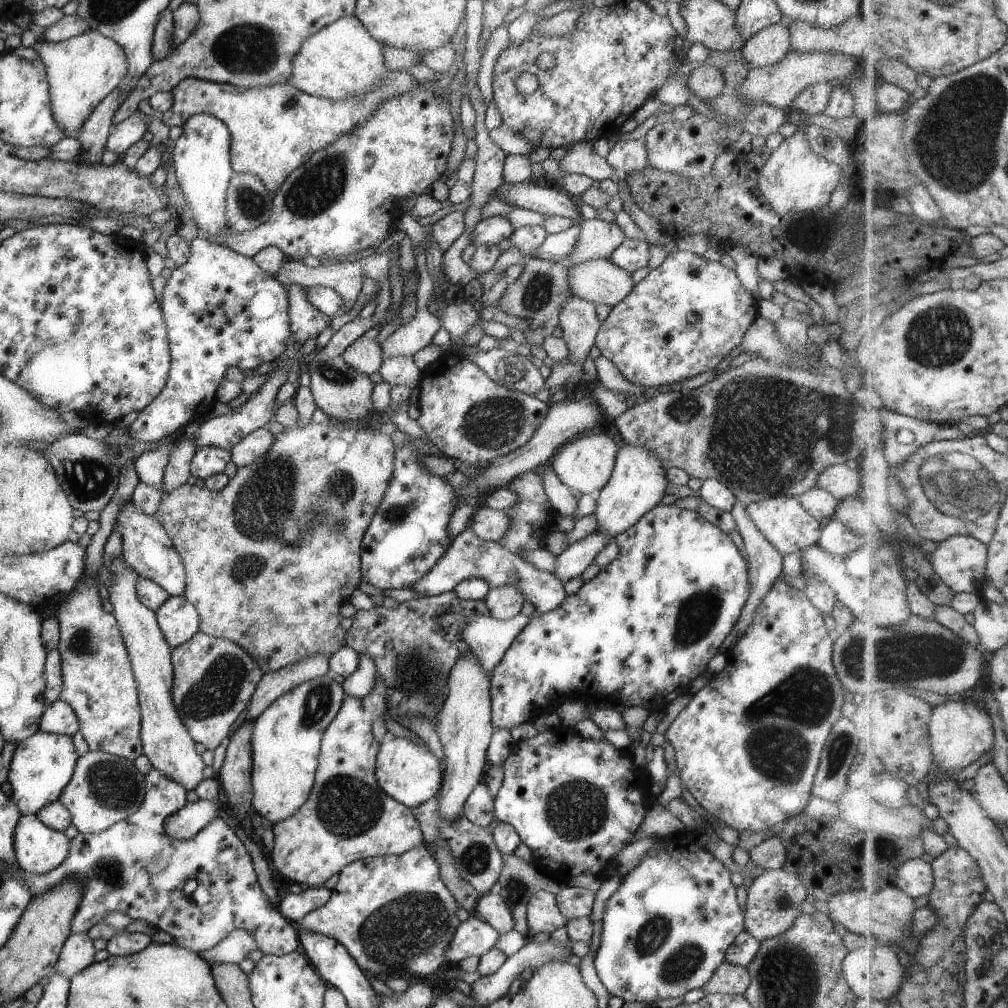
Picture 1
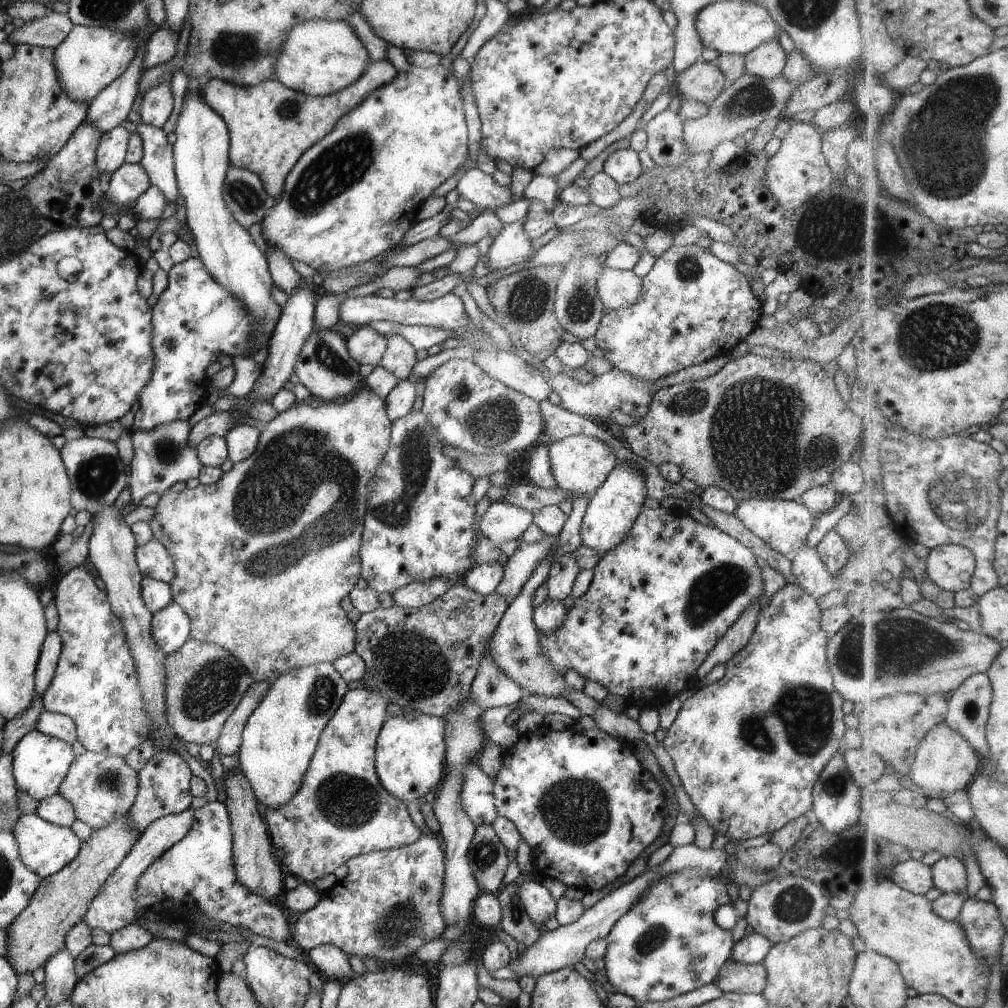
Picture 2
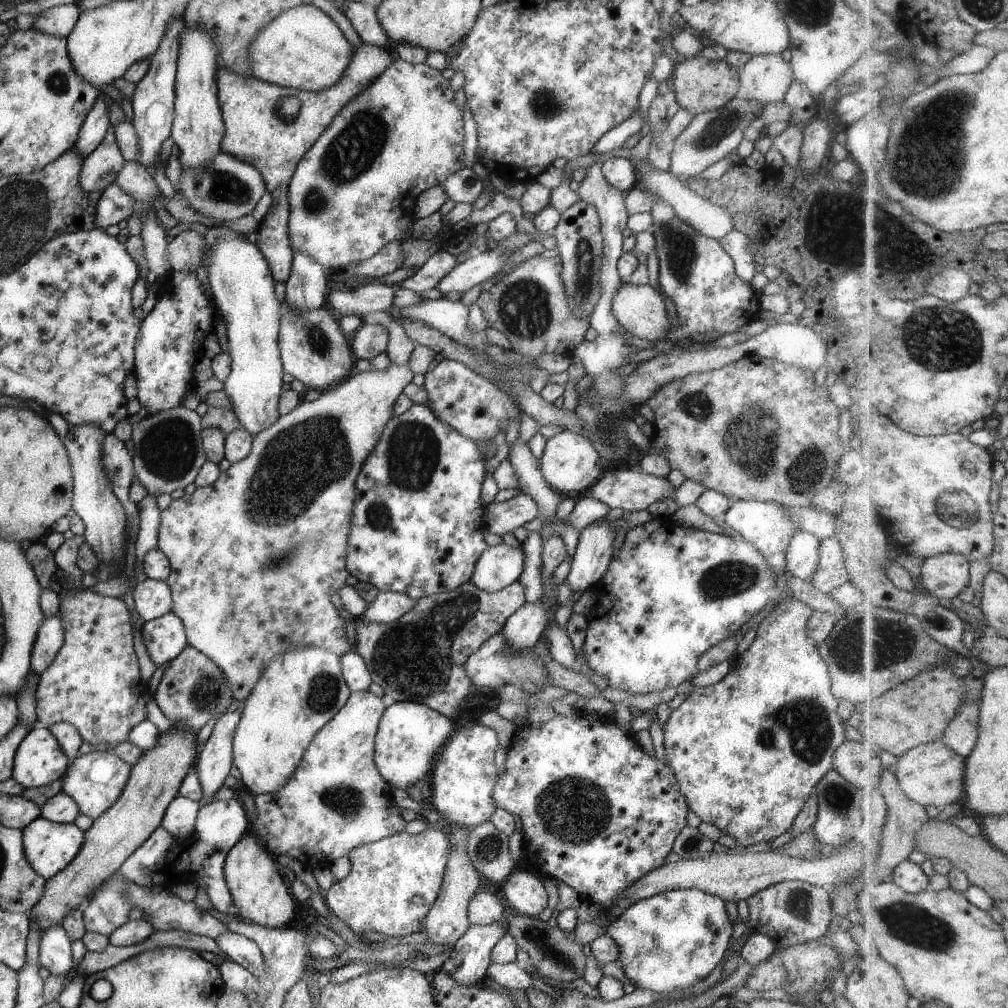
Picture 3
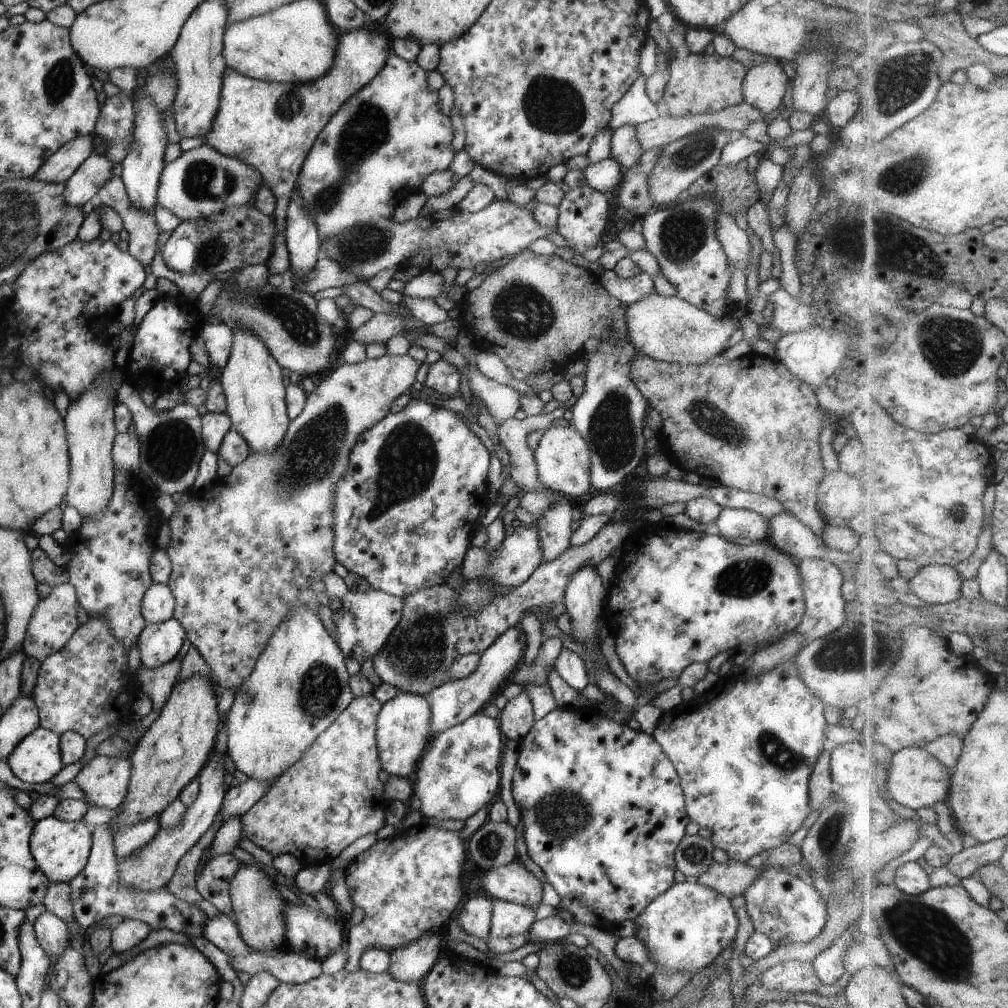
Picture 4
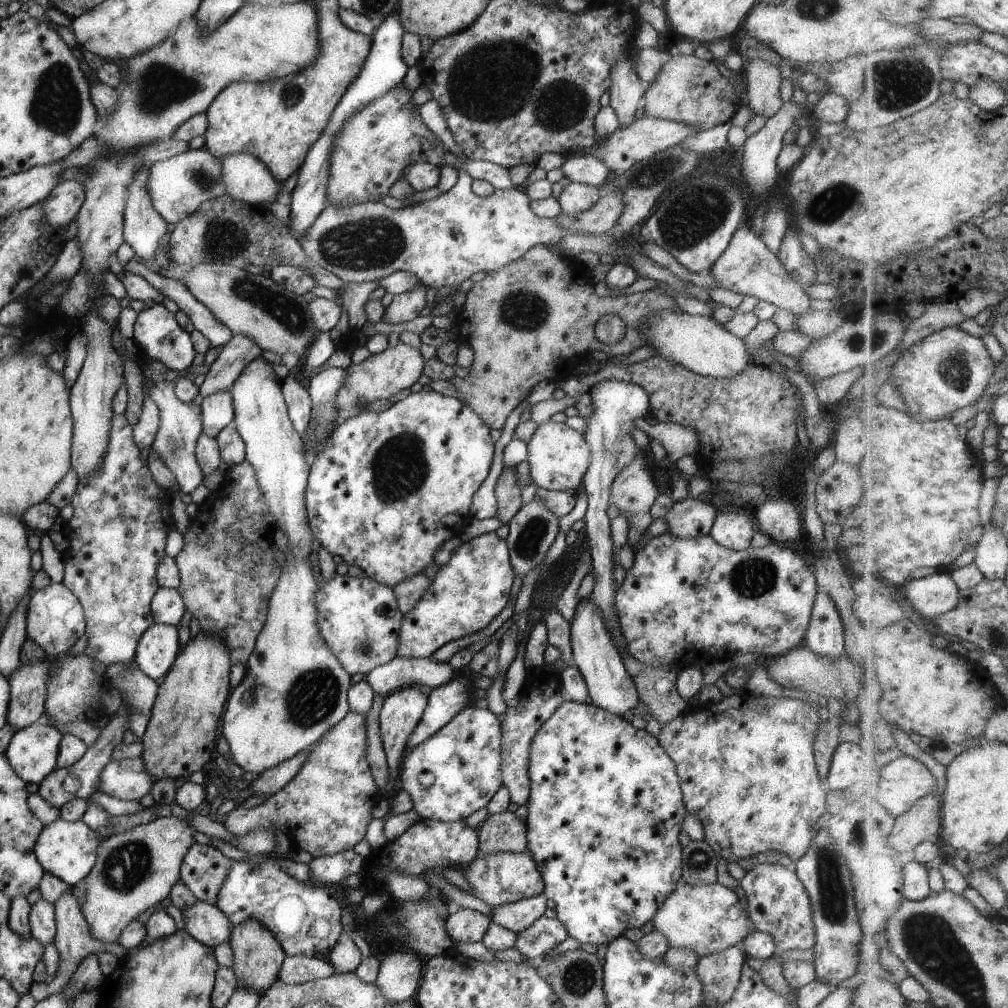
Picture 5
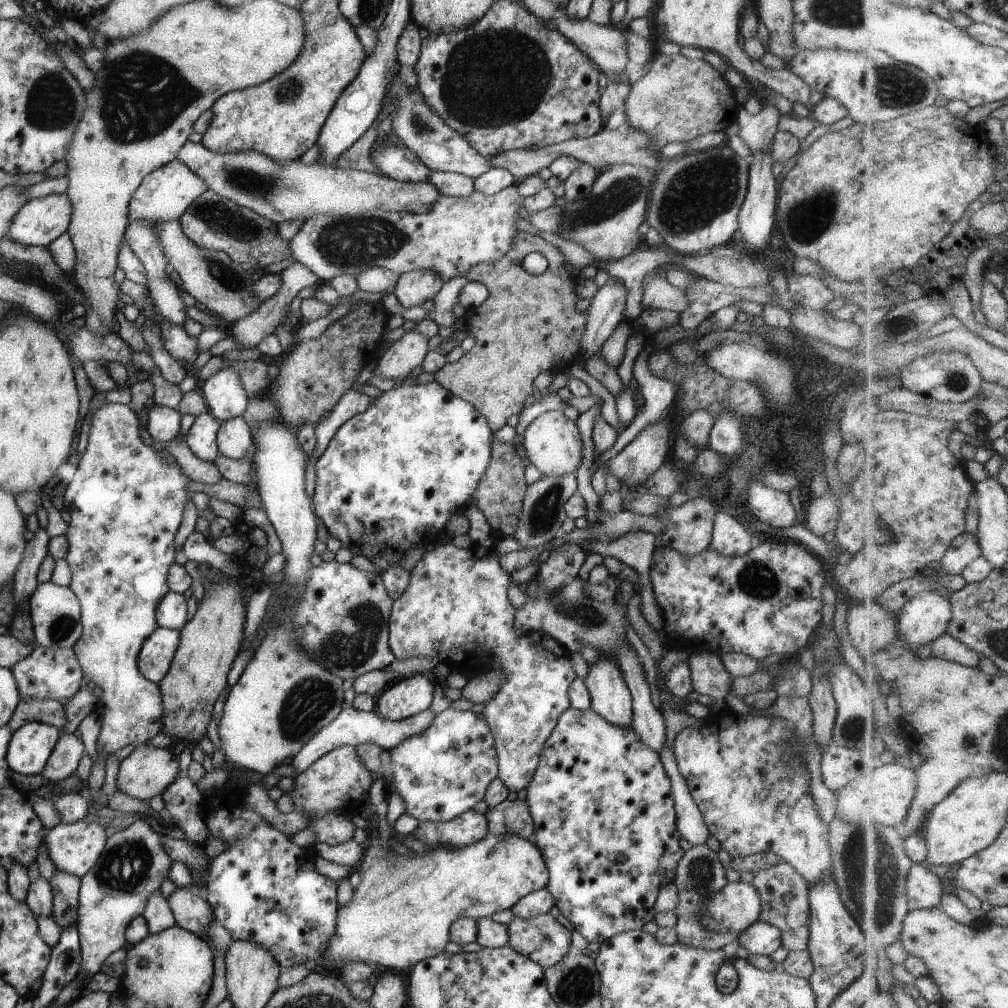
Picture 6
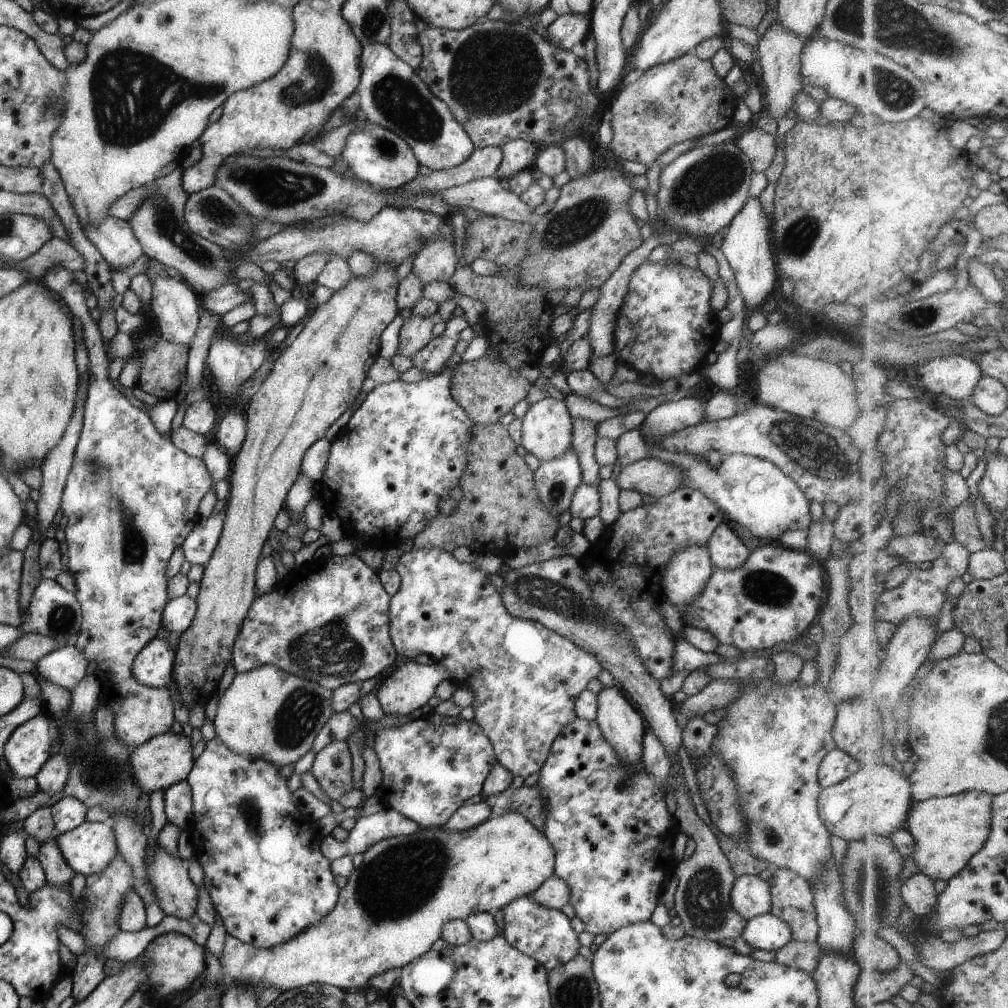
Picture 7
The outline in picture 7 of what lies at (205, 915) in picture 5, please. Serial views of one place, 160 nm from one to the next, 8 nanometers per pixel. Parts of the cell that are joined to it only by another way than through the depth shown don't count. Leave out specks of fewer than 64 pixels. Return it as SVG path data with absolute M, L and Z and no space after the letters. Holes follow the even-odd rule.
M156 844L155 859L147 866L146 877L164 915L185 920L195 914L198 890L187 877L184 860L172 857Z

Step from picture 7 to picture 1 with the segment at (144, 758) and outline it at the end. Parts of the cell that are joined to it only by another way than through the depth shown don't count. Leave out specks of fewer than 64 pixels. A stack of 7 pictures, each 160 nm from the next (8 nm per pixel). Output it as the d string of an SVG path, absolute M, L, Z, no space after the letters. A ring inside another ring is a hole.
M87 751L78 756L69 782L57 797L70 814L70 824L79 833L98 833L133 814L145 792L143 775L133 762L103 751Z

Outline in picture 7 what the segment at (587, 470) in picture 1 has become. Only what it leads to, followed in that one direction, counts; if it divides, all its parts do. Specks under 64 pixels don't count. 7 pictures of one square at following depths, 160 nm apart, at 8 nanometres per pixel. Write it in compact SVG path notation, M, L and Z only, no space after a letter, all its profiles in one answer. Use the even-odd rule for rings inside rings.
M546 396L531 403L521 420L521 445L540 462L560 457L571 444L571 418L563 401Z

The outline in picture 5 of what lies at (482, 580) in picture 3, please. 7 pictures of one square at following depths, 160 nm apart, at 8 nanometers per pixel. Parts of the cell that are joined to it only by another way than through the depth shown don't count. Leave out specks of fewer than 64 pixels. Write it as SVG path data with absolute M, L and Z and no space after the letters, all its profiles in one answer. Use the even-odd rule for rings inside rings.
M535 498L528 504L525 504L525 506L521 506L510 518L507 525L508 535L505 542L514 576L519 576L522 580L531 568L541 562L549 546L551 546L555 534L557 534L557 520L558 518Z

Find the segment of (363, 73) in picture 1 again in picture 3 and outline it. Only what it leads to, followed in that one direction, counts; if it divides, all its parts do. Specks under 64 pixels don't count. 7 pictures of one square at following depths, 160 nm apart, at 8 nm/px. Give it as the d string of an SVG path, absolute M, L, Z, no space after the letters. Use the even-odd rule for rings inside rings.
M311 4L297 5L281 12L255 34L247 46L252 76L302 91L320 91L334 85L354 51L333 20Z

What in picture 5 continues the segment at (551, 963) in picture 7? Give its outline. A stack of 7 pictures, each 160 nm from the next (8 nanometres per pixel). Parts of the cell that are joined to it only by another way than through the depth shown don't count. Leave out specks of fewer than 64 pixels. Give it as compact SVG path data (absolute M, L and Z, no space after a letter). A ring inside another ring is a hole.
M541 915L531 926L516 934L514 948L523 956L537 962L546 952L567 938L568 934L559 920Z

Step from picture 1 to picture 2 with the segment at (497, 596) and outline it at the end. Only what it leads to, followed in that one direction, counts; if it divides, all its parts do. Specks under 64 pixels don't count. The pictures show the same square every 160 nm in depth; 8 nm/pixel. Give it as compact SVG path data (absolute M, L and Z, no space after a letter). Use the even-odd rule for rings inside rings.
M554 535L535 543L525 543L521 540L513 555L506 559L503 566L502 579L495 587L494 593L502 596L509 604L521 590L522 584L527 582L533 569L544 559L549 549L555 544Z

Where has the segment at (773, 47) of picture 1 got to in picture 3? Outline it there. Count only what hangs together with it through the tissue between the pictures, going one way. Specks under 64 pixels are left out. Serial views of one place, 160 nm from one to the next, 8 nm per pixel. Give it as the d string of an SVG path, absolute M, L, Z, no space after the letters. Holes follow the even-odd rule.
M771 53L752 56L738 70L738 79L744 99L767 105L782 100L794 76L789 62Z

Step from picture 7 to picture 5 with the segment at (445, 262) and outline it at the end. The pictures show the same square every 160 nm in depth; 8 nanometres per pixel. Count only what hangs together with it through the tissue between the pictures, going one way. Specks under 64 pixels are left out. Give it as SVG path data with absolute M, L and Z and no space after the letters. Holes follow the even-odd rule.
M420 284L406 293L394 295L393 300L384 308L384 322L399 324L413 320L425 306L426 287Z

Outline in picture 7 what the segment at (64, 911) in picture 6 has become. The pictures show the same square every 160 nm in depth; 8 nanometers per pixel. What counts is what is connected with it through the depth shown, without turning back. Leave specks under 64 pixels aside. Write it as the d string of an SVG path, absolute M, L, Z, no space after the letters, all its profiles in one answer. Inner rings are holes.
M56 837L39 845L36 859L43 869L47 883L57 886L69 885L74 872L60 855Z

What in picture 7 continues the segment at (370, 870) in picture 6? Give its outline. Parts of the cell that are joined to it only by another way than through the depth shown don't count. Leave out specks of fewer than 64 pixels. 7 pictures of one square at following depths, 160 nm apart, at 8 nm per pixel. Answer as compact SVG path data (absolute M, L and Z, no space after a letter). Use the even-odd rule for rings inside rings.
M518 812L490 816L469 831L448 831L444 826L418 826L413 834L381 839L365 849L361 864L349 873L345 886L338 889L335 906L318 923L270 949L242 943L226 934L218 960L222 974L220 996L231 985L253 987L255 992L270 986L283 992L311 983L331 985L345 992L365 991L370 976L387 969L401 968L427 952L440 938L442 924L448 920L464 920L474 912L488 913L489 910L501 909L514 898L533 892L552 875L553 863L551 843Z

